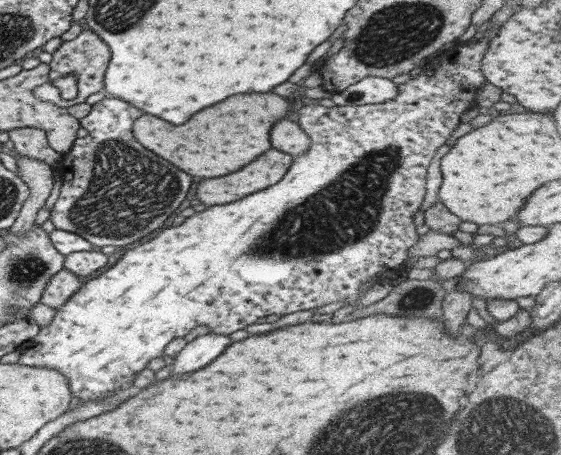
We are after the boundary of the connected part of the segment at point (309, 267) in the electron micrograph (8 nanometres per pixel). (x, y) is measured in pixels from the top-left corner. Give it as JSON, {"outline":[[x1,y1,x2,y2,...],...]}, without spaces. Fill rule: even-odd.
{"outline":[[479,40,467,46,466,43,455,43,444,54,428,62,417,75,410,77,405,83,397,84,397,96,393,100,387,100,387,102,359,106,334,105,323,107,317,104,302,106,298,110,296,123,307,134,311,144,309,144,308,152,292,160,289,170,285,172,285,176,277,184,273,184,271,188,263,188,255,194,249,194,249,196,245,196,237,202,229,202,225,206,211,206,203,212,195,212,193,216,185,218,185,221,181,222,179,226,171,226,157,231,154,237,138,244,131,250,127,250,125,256,121,256,117,264,113,264,105,272,87,280,71,295,70,299,67,299,63,305,55,309,54,317,51,318,47,326,41,327,33,338,17,348,19,359,16,363,55,370,67,380,67,386,69,386,73,398,79,398,79,401,82,402,89,402,113,396,117,392,117,388,119,390,129,388,137,372,143,370,149,360,163,355,167,342,173,340,173,338,185,336,195,326,204,324,213,334,229,335,235,330,241,330,245,326,253,324,257,318,269,316,269,314,283,316,284,314,297,312,297,310,319,308,329,304,329,302,337,302,337,300,343,300,349,306,357,304,364,294,361,286,369,282,371,278,375,278,376,282,384,282,389,277,396,278,398,276,398,267,409,258,407,250,419,240,419,235,415,231,415,224,413,224,413,215,419,208,419,204,423,200,423,194,425,194,426,167,429,166,430,160,439,146,449,138,451,131,459,124,459,118,461,118,463,111,475,104,475,92,486,82,480,71,481,57,486,50,487,43,485,40],[343,180,349,182,349,188,347,188,349,192,319,192,319,190,327,190,329,186,337,186]]}

